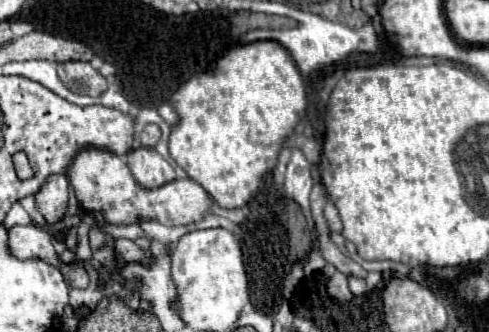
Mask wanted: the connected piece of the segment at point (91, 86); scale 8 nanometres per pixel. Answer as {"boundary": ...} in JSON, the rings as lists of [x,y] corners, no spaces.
{"boundary":[[[62,62],[58,64],[58,76],[66,88],[86,96],[100,96],[108,88],[106,78],[100,76],[90,62]]]}

